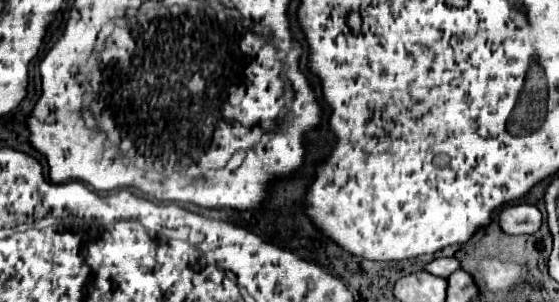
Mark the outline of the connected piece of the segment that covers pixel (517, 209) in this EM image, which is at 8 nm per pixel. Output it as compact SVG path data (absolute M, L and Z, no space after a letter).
M533 205L505 207L499 215L499 225L507 235L531 235L541 229L543 215Z

